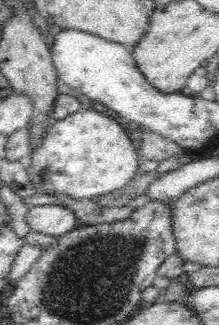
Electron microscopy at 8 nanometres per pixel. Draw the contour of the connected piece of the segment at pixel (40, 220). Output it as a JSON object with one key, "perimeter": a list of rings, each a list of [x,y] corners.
{"perimeter":[[[53,204],[31,206],[25,213],[24,220],[32,232],[44,233],[59,238],[70,233],[79,225],[72,210]]]}

